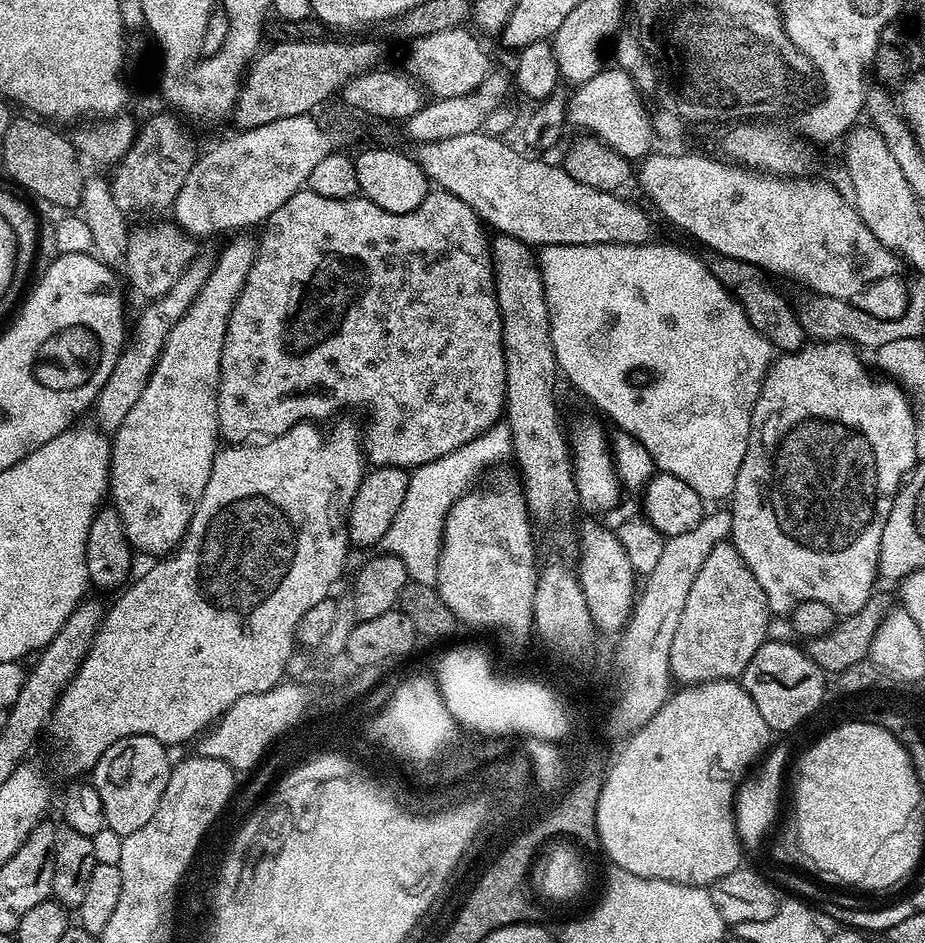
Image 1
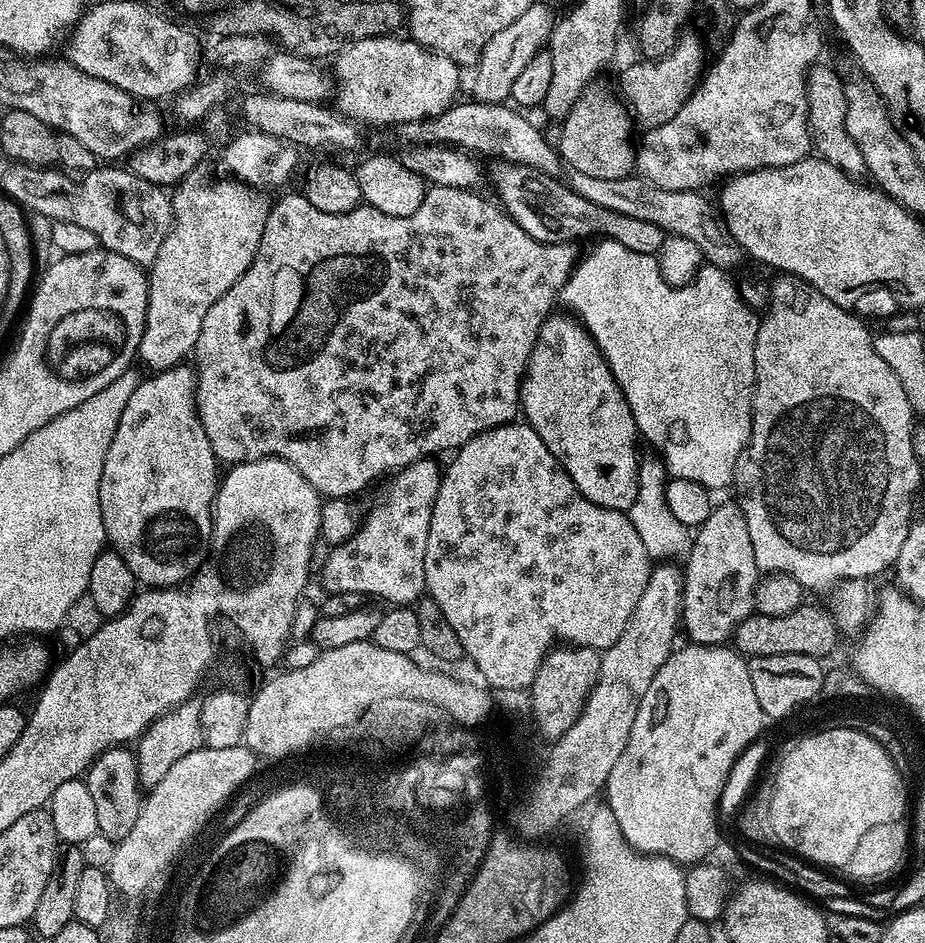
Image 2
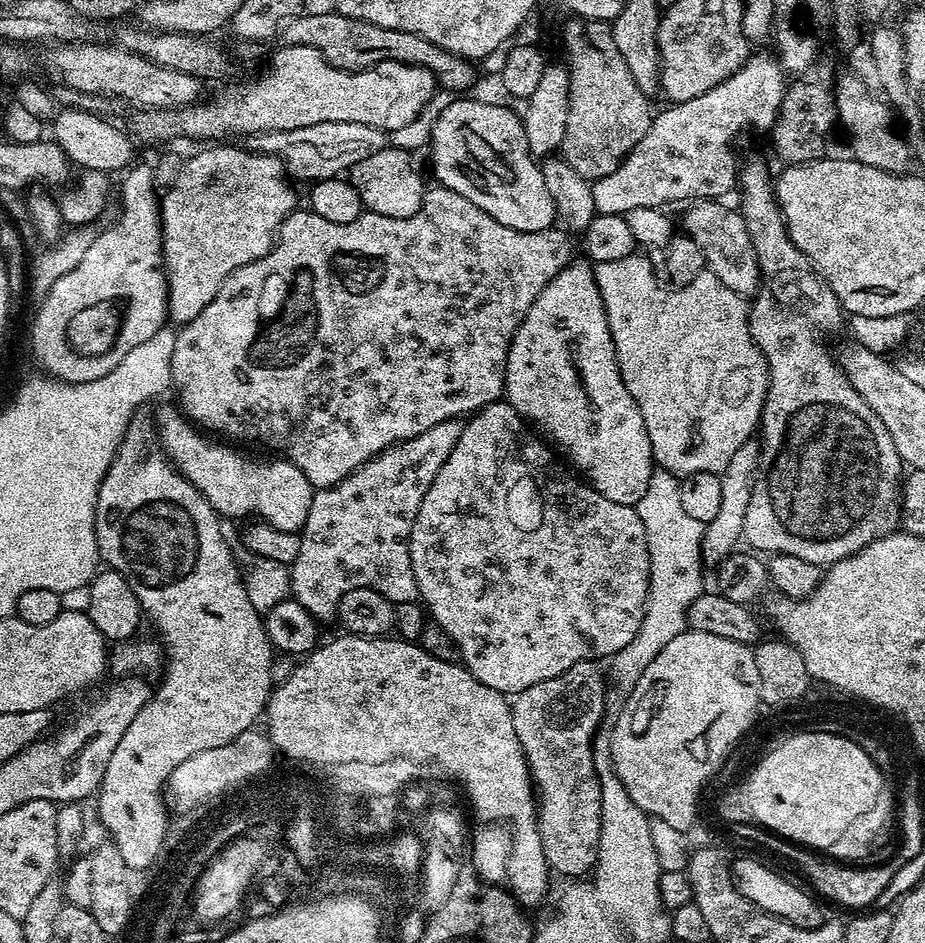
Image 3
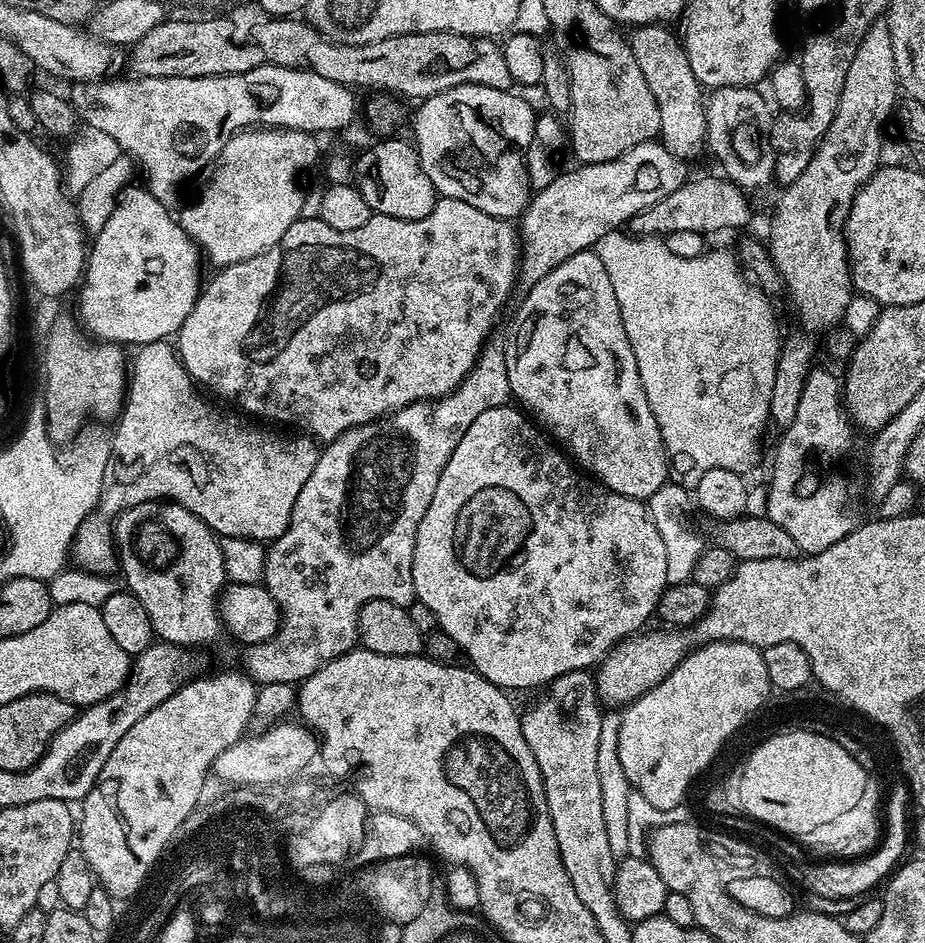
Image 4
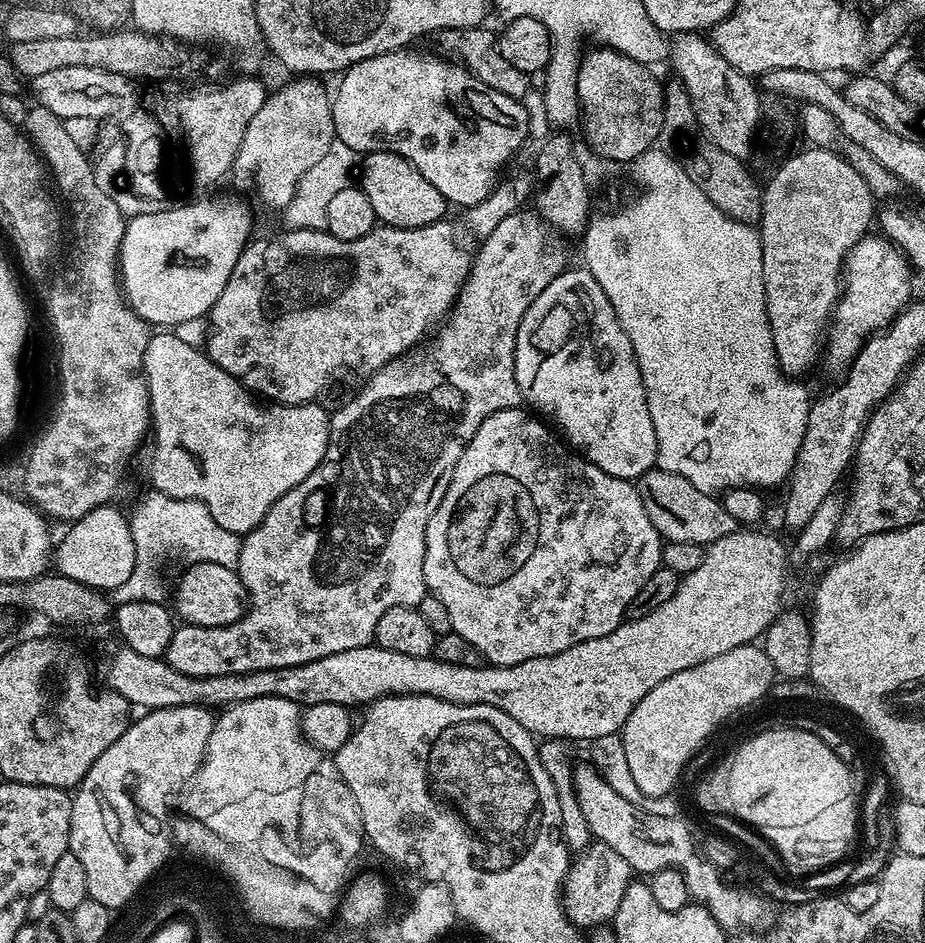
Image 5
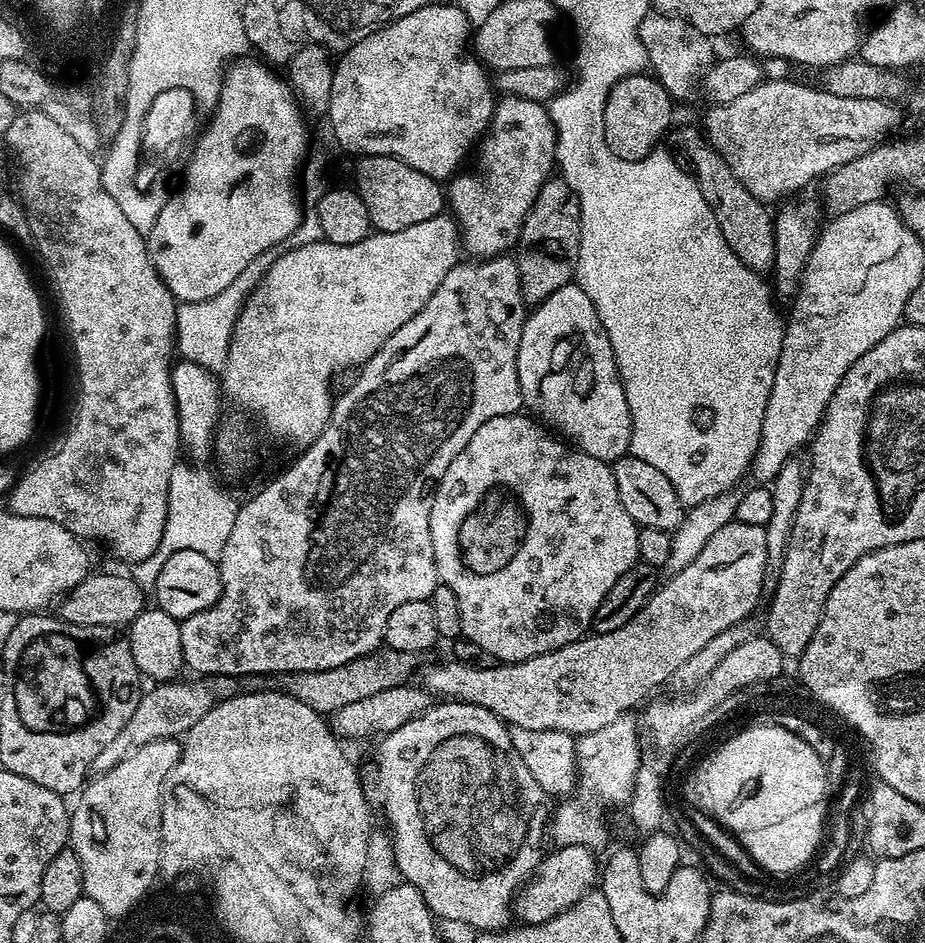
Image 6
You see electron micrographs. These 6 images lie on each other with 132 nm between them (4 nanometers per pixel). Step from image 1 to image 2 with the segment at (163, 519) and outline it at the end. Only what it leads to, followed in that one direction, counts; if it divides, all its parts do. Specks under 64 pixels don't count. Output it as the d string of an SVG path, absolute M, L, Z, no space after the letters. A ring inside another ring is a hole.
M187 363L176 364L165 372L158 372L141 379L140 384L130 394L130 402L126 402L126 410L122 410L122 418L118 418L118 430L114 430L114 442L110 442L110 450L106 450L106 462L102 466L102 478L98 498L102 506L102 522L108 535L107 543L111 551L118 553L122 562L130 566L141 585L148 588L170 588L180 586L199 570L206 559L209 543L212 539L212 501L216 499L218 487L218 461L206 432L202 430L202 422L196 413L196 374Z

